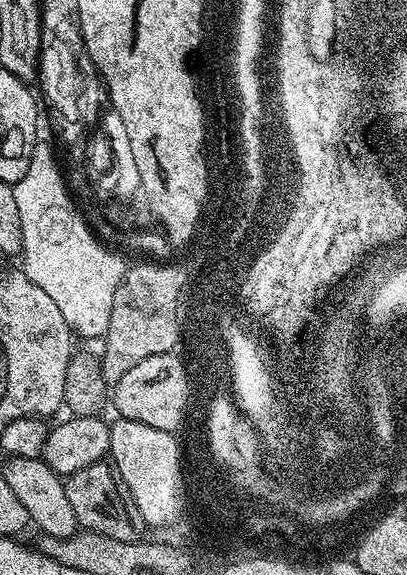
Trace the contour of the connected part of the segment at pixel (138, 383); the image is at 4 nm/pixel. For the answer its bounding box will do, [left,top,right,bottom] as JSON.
[113,358,189,433]

